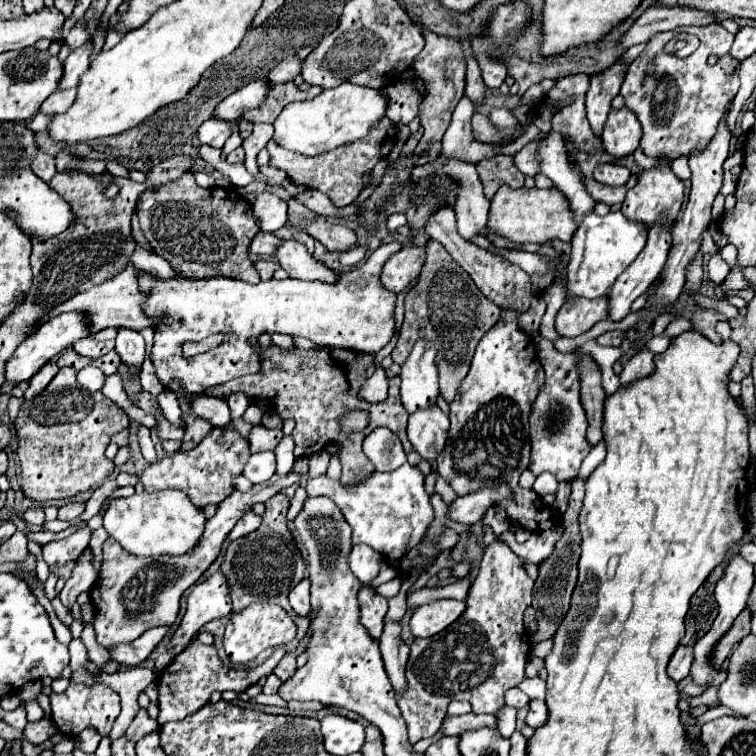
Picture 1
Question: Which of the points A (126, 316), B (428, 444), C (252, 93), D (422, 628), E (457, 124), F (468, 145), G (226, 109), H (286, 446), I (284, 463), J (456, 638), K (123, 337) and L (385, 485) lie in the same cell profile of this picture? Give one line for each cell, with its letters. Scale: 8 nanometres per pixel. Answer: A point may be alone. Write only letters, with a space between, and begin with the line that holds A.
A
B
C G
D
E F
H I
J
K
L

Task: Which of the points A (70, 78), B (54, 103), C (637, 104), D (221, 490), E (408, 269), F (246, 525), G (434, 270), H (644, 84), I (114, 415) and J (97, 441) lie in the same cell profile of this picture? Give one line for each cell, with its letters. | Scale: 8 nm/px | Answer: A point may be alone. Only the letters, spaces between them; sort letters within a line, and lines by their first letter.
A
B
C H
D
E
F
G
I J

